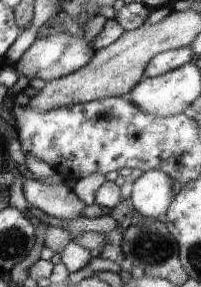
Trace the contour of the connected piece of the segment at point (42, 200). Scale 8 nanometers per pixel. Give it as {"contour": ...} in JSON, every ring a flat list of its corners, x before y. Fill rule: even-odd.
{"contour":[[27,174,23,193,30,205,58,219,76,219,87,206,65,182,47,185]]}

